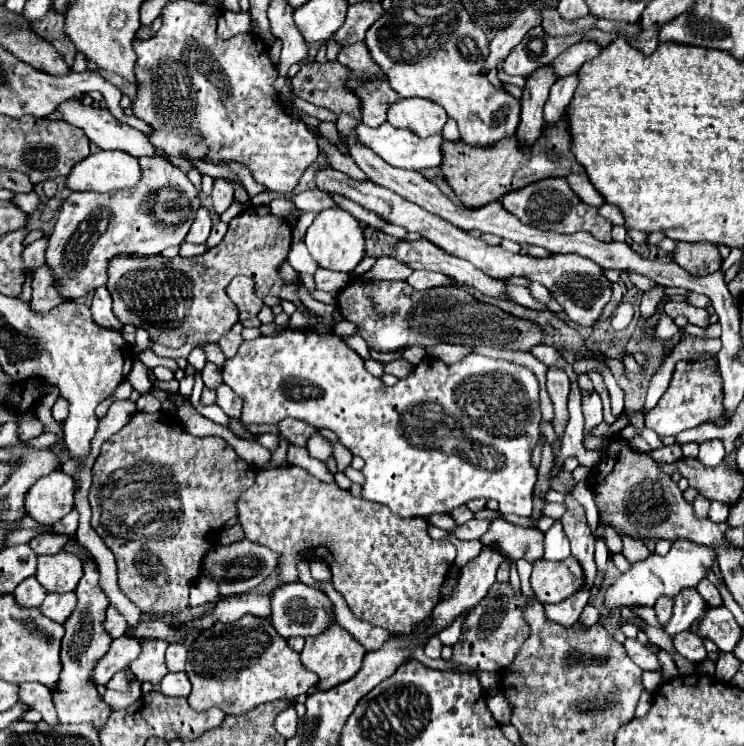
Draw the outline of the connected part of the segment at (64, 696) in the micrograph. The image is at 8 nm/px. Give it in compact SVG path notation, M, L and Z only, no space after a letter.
M85 560L83 570L85 570L83 578L79 580L79 586L75 590L77 600L79 600L77 608L63 624L65 626L65 636L61 642L63 670L59 674L55 690L53 690L53 704L57 710L59 722L79 722L79 724L89 722L89 724L95 724L97 730L101 730L103 724L107 724L113 710L99 696L95 682L91 680L91 672L95 670L95 664L101 660L101 656L105 656L105 652L111 644L111 636L107 632L103 632L103 626L101 626L101 622L105 620L105 610L109 606L109 600L99 586L97 564L91 560Z

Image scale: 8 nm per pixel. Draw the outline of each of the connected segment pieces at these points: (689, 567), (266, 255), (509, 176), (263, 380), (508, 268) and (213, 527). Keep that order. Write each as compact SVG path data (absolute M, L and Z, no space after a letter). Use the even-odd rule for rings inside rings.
M677 540L665 556L651 554L645 560L633 562L631 568L619 576L619 580L605 592L607 608L629 608L629 606L653 606L659 596L675 598L681 588L697 586L701 578L705 578L707 570L717 560L717 554L709 546L699 546L689 540Z
M269 206L247 208L229 222L225 238L203 256L115 256L109 264L107 290L113 298L113 312L123 324L145 328L151 340L167 348L181 348L193 342L217 342L239 322L239 310L227 296L227 284L237 276L251 276L259 298L277 296L303 308L293 284L279 278L277 270L291 248L291 226L273 216Z
M563 116L563 120L543 132L535 146L527 152L519 150L519 144L515 144L515 136L489 148L473 148L463 140L443 142L443 164L439 166L439 170L443 172L445 182L453 188L461 204L467 204L467 208L481 208L483 204L499 200L507 192L525 188L531 182L585 172L585 168L571 154L569 142L571 136L567 134L567 120Z
M281 330L277 336L259 336L255 340L243 340L237 354L229 360L225 360L223 366L223 382L233 388L237 396L243 398L243 414L241 424L277 424L279 420L291 416L299 420L311 420L315 428L329 428L337 434L343 446L347 446L355 456L361 456L365 460L365 466L361 468L365 482L361 484L361 498L371 502L381 502L391 508L397 516L409 518L409 516L431 516L431 514L449 514L453 508L467 504L473 498L493 498L499 502L499 510L503 514L517 514L517 516L529 516L531 514L531 492L537 480L537 468L531 464L531 450L539 440L539 422L541 422L541 410L539 410L539 384L531 370L517 366L507 360L493 360L487 356L471 354L465 360L457 364L443 364L435 358L423 358L423 364L417 364L413 372L407 376L407 380L399 380L395 386L385 386L381 378L375 378L367 372L365 360L351 350L341 336L329 332L315 332L315 330Z
M333 168L317 170L315 184L317 184L319 190L331 192L331 194L341 194L341 196L361 204L363 208L375 212L377 216L381 216L389 224L403 226L407 232L423 234L423 238L431 240L435 246L443 248L449 254L455 254L459 258L469 260L481 272L487 272L487 276L491 276L491 278L521 276L521 278L535 280L535 282L543 284L553 294L553 298L559 302L559 306L565 310L569 320L579 324L579 326L593 328L597 324L599 316L603 314L603 308L611 300L611 282L605 278L603 268L599 268L599 264L595 264L593 260L587 260L585 256L551 254L547 258L533 258L533 256L505 252L501 246L489 246L483 240L469 236L465 230L449 224L447 220L443 220L443 218L439 218L439 216L435 216L435 214L431 214L423 208L419 208L417 204L411 204L409 200L403 200L401 196L395 196L395 192L391 192L383 186L371 184L369 180L365 180L365 182L353 180L347 174L339 172L339 170L333 170Z
M137 412L113 436L115 440L103 442L101 454L93 464L93 484L89 490L89 504L93 510L91 526L115 554L121 592L141 612L181 612L187 608L189 588L197 578L203 556L217 544L221 526L237 516L235 502L255 482L257 472L253 466L241 460L223 438L195 438L187 434L179 424L169 422L163 412ZM119 472L131 472L131 482L127 484L125 474Z

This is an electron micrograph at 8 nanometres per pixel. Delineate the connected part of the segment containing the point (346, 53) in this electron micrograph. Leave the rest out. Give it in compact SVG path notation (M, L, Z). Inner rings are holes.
M363 42L343 46L337 60L351 70L351 90L361 98L363 124L375 128L387 120L387 108L399 98L389 86L379 66L371 60L369 50Z

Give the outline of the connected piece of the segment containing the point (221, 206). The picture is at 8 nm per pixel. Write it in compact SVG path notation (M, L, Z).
M215 178L215 184L213 184L213 206L217 210L217 214L223 214L231 200L233 200L233 180L229 178Z

